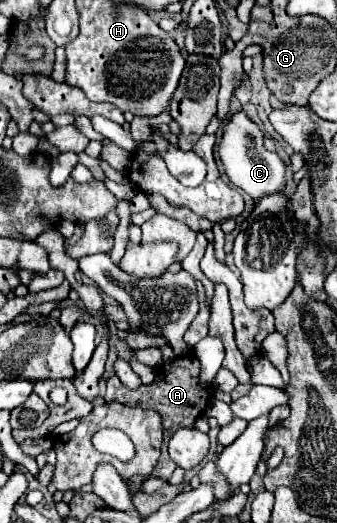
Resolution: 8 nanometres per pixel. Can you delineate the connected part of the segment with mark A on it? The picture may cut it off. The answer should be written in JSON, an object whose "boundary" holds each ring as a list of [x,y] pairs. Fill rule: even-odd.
{"boundary":[[[183,354],[183,356],[177,356],[171,364],[163,364],[161,368],[157,368],[155,380],[149,386],[141,386],[139,390],[127,390],[117,376],[107,378],[105,400],[107,402],[117,400],[117,402],[131,407],[139,405],[142,408],[151,408],[151,410],[161,414],[161,418],[163,418],[163,450],[161,450],[161,458],[159,458],[159,464],[157,464],[157,472],[153,472],[153,476],[159,476],[159,478],[167,480],[175,470],[175,462],[167,454],[169,438],[179,428],[193,428],[195,418],[201,412],[205,412],[205,408],[209,404],[211,392],[213,390],[201,390],[199,388],[199,360],[193,354]]]}

